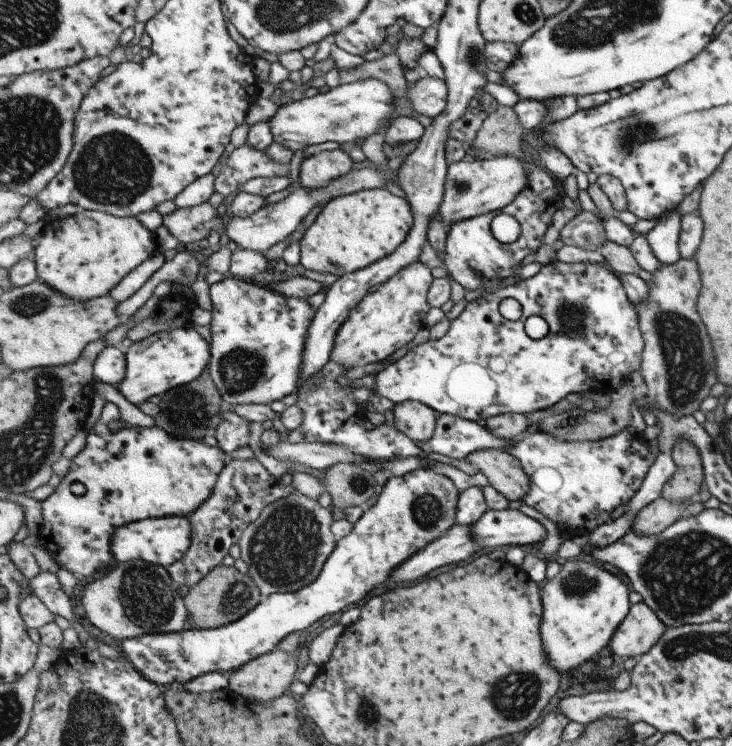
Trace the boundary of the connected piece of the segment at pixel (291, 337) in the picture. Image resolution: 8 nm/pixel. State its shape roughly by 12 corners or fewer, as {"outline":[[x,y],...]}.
{"outline":[[210,286],[208,370],[225,404],[300,388],[309,298]]}

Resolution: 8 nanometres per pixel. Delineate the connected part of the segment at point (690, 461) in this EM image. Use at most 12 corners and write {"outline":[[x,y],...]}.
{"outline":[[679,440],[672,456],[677,466],[663,486],[669,502],[697,497],[703,480],[700,452]]}

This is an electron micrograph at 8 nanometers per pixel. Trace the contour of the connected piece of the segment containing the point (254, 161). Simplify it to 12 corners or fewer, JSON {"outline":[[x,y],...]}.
{"outline":[[246,142],[216,177],[215,193],[240,193],[256,177],[289,176],[273,161]]}

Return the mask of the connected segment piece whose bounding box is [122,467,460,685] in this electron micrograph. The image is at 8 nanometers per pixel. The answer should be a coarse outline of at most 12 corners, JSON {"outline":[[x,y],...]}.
{"outline":[[388,479],[315,582],[219,628],[133,637],[153,684],[229,674],[359,604],[449,533],[460,494]]}

